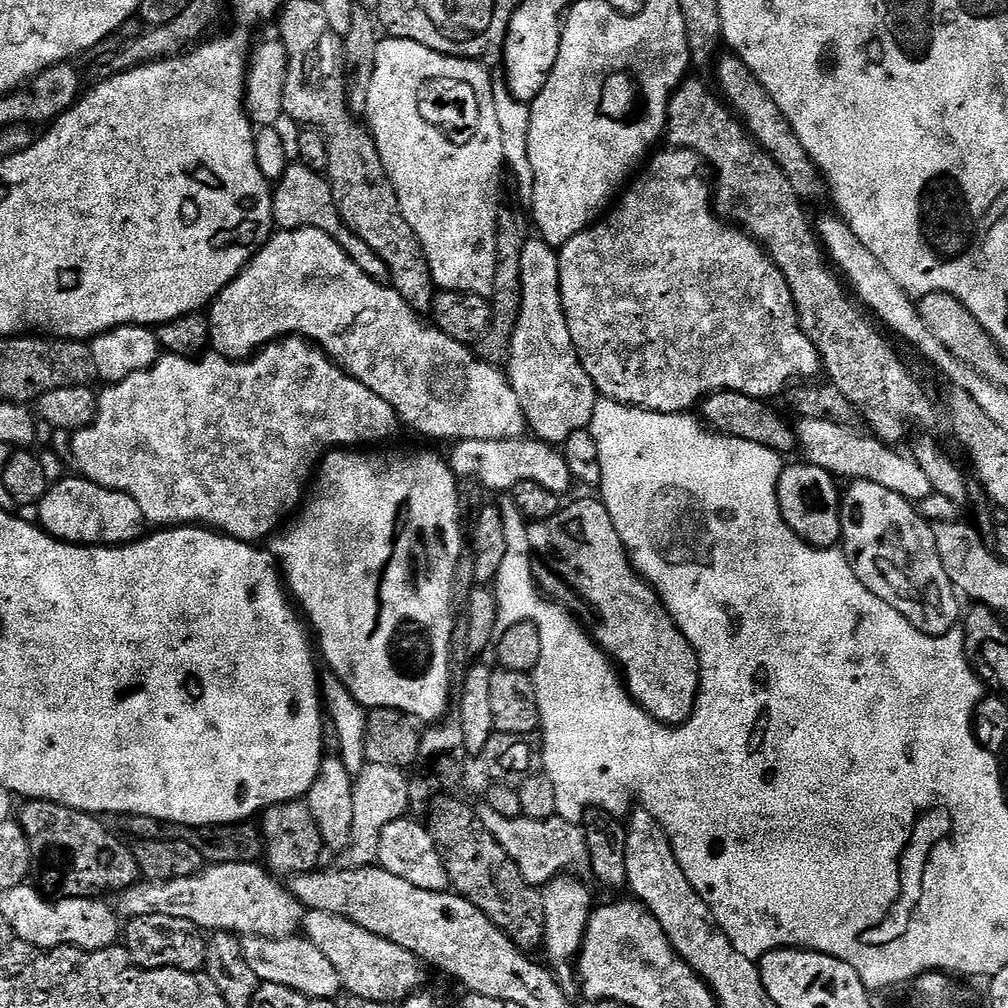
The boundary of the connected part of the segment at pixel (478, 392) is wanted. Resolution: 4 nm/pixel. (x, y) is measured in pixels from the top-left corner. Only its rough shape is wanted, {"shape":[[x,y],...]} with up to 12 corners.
{"shape":[[322,230],[207,309],[246,360],[303,336],[432,440],[518,439],[511,380]]}

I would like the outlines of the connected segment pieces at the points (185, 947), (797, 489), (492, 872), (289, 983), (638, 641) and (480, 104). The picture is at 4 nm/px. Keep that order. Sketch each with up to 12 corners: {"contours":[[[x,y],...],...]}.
{"contours":[[[170,914],[131,917],[123,947],[140,968],[198,972],[205,933]],[[789,463],[782,518],[812,547],[841,543],[837,477]],[[437,796],[426,827],[449,885],[518,948],[544,943],[541,889],[482,826]],[[303,935],[245,936],[265,984],[336,1000],[340,975]],[[603,502],[529,523],[537,585],[637,706],[692,717],[700,663]],[[381,39],[372,133],[437,289],[491,297],[493,73]]]}

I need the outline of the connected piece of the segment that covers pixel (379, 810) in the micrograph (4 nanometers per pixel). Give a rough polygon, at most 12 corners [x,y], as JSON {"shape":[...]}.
{"shape":[[405,769],[355,773],[354,830],[341,868],[370,868],[390,822],[405,819]]}

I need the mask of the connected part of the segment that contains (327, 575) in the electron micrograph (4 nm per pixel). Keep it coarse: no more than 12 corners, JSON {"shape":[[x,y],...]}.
{"shape":[[333,450],[267,541],[368,710],[449,711],[458,477]]}

